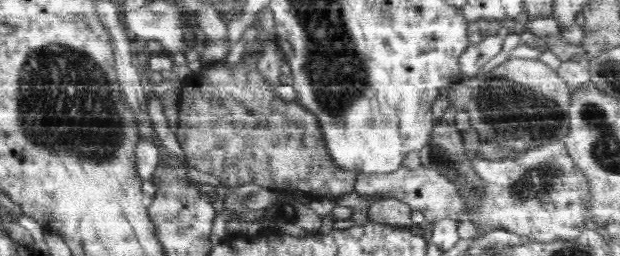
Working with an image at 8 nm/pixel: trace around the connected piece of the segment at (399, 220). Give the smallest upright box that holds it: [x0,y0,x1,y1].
[368,200,412,229]

